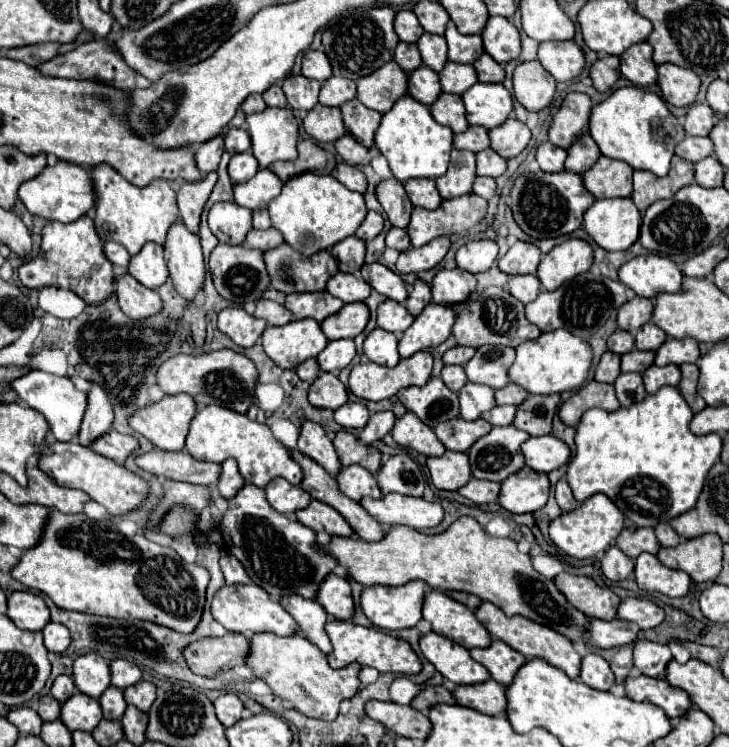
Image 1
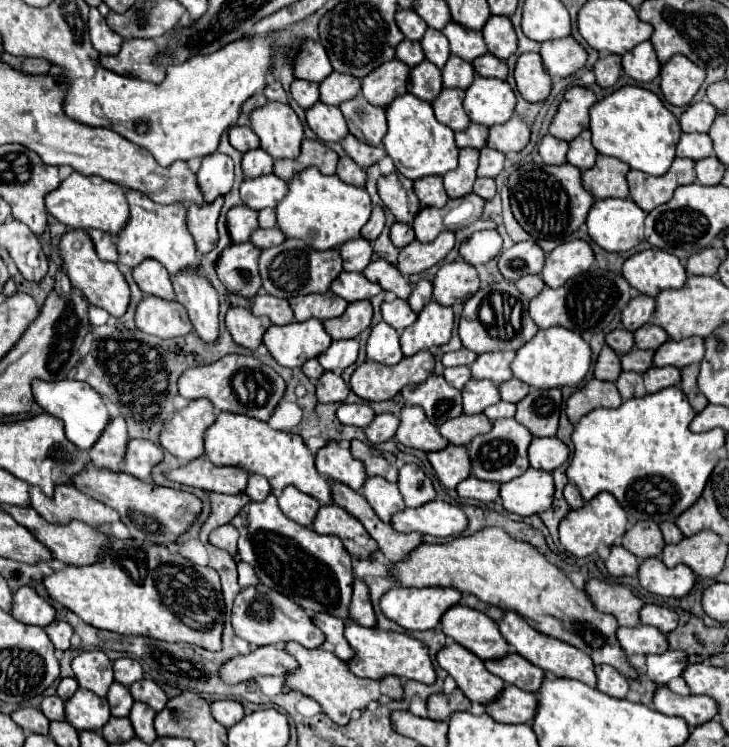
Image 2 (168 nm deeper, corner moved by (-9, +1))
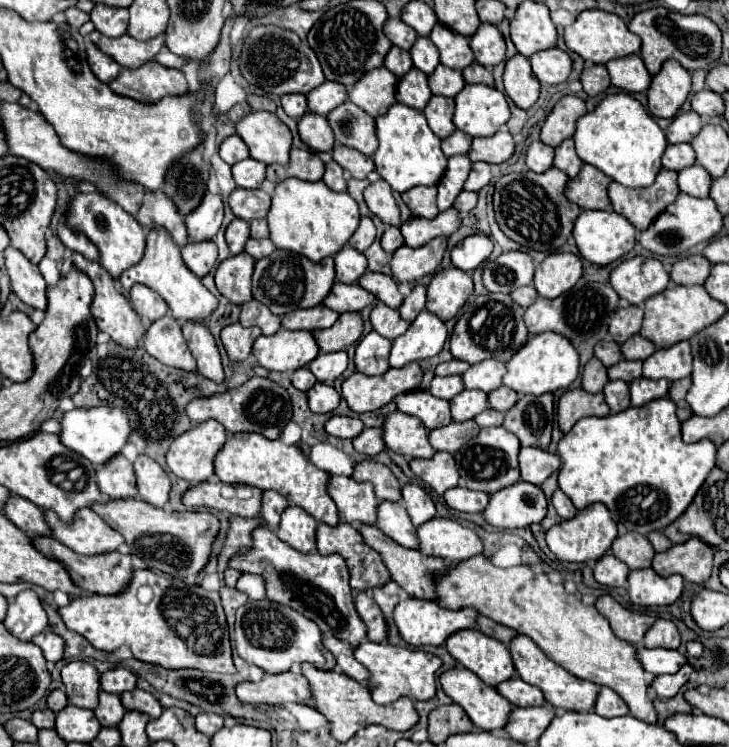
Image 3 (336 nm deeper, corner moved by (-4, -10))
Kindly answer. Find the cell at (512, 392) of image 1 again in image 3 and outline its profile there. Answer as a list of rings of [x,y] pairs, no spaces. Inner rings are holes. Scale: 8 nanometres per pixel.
[[[505,385],[489,393],[489,405],[497,411],[509,411],[517,403],[517,393]]]

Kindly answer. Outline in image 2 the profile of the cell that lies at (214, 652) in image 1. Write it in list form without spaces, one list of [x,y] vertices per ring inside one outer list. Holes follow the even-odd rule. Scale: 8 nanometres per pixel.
[[[266,646],[254,648],[248,654],[238,654],[218,670],[226,684],[238,684],[244,680],[252,680],[258,676],[284,676],[294,670],[298,664],[296,660],[280,646]]]

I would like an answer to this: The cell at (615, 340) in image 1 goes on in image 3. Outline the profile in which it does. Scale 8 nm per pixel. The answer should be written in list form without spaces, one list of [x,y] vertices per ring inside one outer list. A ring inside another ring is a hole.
[[[603,339],[595,345],[595,357],[605,365],[611,367],[613,363],[617,363],[621,359],[621,349],[613,339]]]

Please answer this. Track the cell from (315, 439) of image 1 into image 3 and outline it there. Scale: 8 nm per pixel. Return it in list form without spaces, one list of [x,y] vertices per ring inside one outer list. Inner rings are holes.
[[[331,477],[329,495],[337,503],[345,523],[351,525],[375,525],[379,499],[375,497],[371,483],[357,483],[351,477]]]

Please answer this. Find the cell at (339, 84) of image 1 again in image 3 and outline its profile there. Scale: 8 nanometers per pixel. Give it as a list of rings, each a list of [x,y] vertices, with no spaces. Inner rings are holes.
[[[325,81],[319,87],[315,87],[311,93],[307,93],[307,101],[309,101],[309,111],[327,115],[343,101],[347,101],[347,89],[341,83]]]

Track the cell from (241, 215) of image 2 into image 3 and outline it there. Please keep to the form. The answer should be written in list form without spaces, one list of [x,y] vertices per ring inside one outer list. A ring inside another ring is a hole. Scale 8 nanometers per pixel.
[[[233,219],[225,229],[225,241],[229,245],[231,255],[241,253],[245,249],[247,239],[249,239],[249,223],[243,219]]]

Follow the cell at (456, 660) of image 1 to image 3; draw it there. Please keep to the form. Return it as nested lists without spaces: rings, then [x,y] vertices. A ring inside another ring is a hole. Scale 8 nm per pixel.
[[[455,667],[443,673],[441,687],[457,705],[463,707],[473,725],[481,731],[505,727],[513,705],[493,687],[481,683],[481,679],[469,669]]]

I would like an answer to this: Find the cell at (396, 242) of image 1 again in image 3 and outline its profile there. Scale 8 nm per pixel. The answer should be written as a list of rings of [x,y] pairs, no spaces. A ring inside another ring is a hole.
[[[387,227],[383,237],[381,237],[381,247],[389,253],[397,251],[399,247],[403,245],[403,237],[401,237],[401,231],[397,227]]]

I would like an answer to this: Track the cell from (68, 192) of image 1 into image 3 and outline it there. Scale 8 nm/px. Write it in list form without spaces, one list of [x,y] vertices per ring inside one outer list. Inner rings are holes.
[[[79,193],[71,199],[71,213],[69,213],[69,227],[73,231],[79,231],[89,237],[89,241],[97,247],[101,253],[101,267],[105,267],[113,281],[121,277],[123,271],[133,267],[141,261],[141,255],[145,251],[145,229],[129,215],[125,209],[121,209],[115,201],[107,199],[103,193]]]

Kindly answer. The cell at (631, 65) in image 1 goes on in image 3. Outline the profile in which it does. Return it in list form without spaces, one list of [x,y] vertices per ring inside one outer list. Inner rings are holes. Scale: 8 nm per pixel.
[[[639,55],[613,59],[607,63],[607,69],[609,69],[611,85],[627,93],[641,93],[647,91],[651,85],[651,75]]]

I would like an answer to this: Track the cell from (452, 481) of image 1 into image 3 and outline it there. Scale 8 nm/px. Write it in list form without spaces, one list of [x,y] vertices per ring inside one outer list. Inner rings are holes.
[[[435,453],[431,459],[409,459],[409,467],[439,495],[443,495],[451,487],[457,487],[459,473],[451,453]]]

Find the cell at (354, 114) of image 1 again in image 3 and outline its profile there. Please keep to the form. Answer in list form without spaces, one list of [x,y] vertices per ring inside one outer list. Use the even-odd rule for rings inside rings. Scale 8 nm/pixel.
[[[351,101],[341,103],[341,107],[333,109],[327,115],[327,121],[335,133],[335,143],[353,147],[363,155],[373,155],[377,149],[377,135],[375,135],[375,119],[365,115],[357,105]]]

